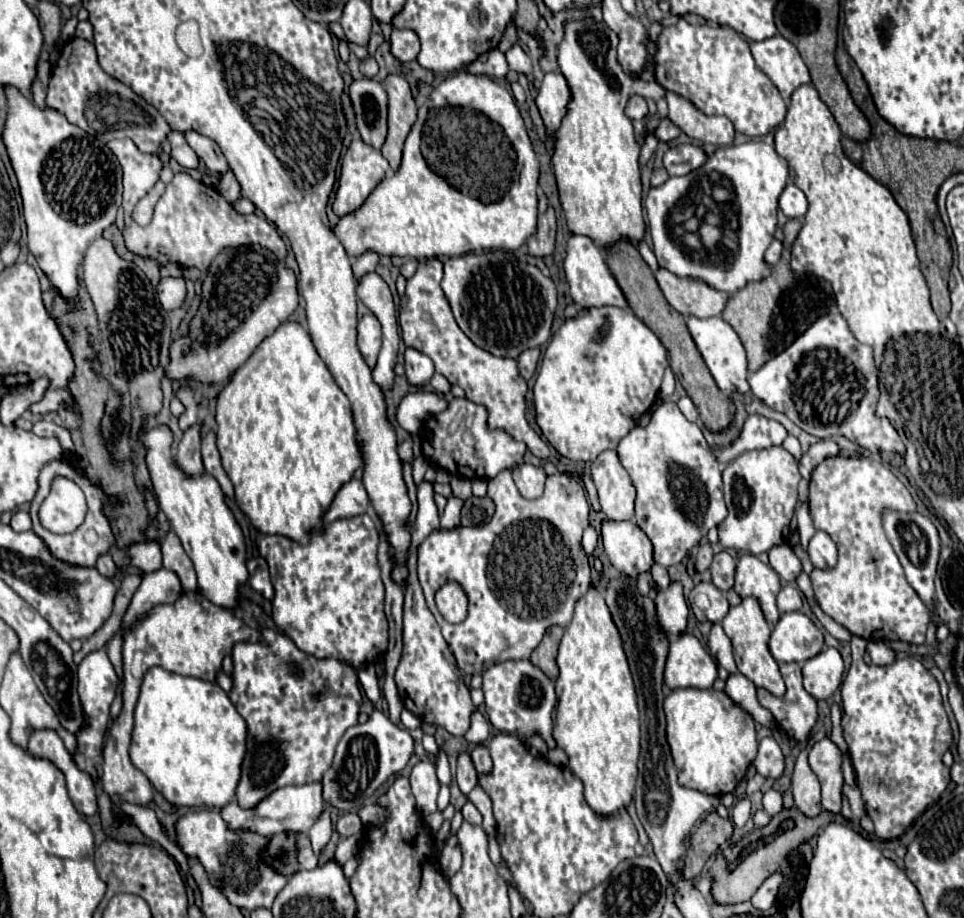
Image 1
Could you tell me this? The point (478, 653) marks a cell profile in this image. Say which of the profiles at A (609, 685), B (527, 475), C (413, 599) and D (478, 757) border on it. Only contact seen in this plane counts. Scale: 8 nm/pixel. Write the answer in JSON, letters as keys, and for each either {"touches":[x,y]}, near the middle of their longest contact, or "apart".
{"A":{"touches":[575,605]},"B":{"touches":[522,495]},"C":{"touches":[428,607]},"D":"apart"}

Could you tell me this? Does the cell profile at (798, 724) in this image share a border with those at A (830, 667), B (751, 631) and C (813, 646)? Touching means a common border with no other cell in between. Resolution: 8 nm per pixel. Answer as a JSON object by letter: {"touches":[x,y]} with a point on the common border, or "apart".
{"A":{"touches":[804,686]},"B":{"touches":[783,682]},"C":{"touches":[790,661]}}

